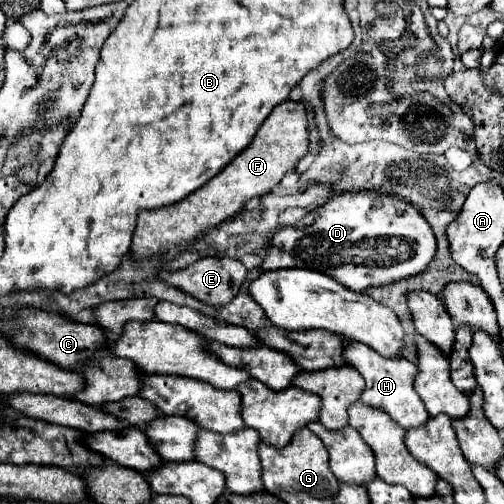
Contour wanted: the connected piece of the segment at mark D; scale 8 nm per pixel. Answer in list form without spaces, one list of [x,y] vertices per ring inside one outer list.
[[[379,191],[339,193],[299,223],[277,229],[261,269],[307,267],[331,275],[351,291],[365,291],[371,285],[387,285],[421,273],[431,263],[435,247],[435,235],[423,215],[401,197]]]

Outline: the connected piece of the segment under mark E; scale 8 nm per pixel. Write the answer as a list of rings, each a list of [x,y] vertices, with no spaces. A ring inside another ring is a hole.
[[[205,257],[205,259],[195,261],[191,267],[185,267],[179,271],[157,271],[155,273],[155,277],[163,279],[163,283],[167,283],[175,289],[181,289],[181,291],[189,293],[191,297],[195,297],[207,305],[213,305],[213,307],[227,305],[239,293],[239,287],[243,285],[245,275],[247,275],[245,265],[241,261],[229,259],[229,257]]]

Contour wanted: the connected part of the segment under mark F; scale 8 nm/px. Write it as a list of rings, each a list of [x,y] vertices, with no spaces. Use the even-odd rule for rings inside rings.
[[[291,99],[279,103],[263,121],[253,141],[219,175],[215,175],[211,181],[207,181],[203,187],[199,187],[179,203],[139,211],[131,243],[131,257],[143,259],[157,253],[167,259],[175,257],[175,253],[183,251],[205,231],[221,225],[225,219],[239,213],[249,199],[271,191],[283,179],[283,175],[299,163],[299,159],[307,153],[307,147],[309,125],[305,105]]]

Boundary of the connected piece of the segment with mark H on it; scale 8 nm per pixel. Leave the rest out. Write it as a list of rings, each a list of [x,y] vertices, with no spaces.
[[[343,341],[347,351],[343,355],[347,355],[347,365],[355,367],[361,377],[365,379],[365,391],[361,395],[361,401],[373,407],[381,407],[385,409],[403,429],[411,429],[411,427],[419,427],[427,421],[427,409],[423,407],[423,401],[419,399],[419,395],[415,393],[413,387],[413,379],[415,379],[415,365],[403,357],[383,357],[377,351],[371,351],[371,347],[363,345],[363,343],[351,343],[351,341]]]

